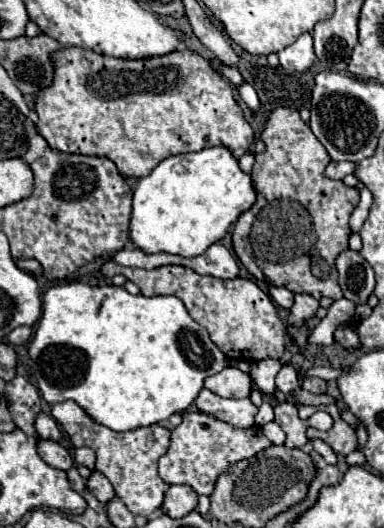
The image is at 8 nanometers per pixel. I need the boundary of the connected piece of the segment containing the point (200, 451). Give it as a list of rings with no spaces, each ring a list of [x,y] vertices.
[[[199,410],[185,412],[183,422],[173,428],[169,450],[165,452],[165,456],[159,458],[159,476],[167,484],[189,484],[191,488],[195,488],[197,494],[211,494],[215,490],[217,478],[227,472],[231,464],[251,458],[269,446],[271,442],[265,438],[259,426],[239,430]]]

